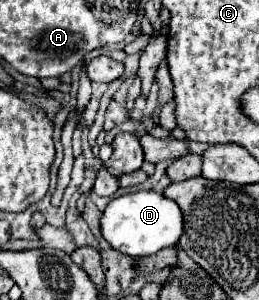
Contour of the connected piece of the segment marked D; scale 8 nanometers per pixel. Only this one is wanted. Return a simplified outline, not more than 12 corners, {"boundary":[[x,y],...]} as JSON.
{"boundary":[[154,190],[112,198],[102,236],[142,258],[178,244],[182,212]]}

